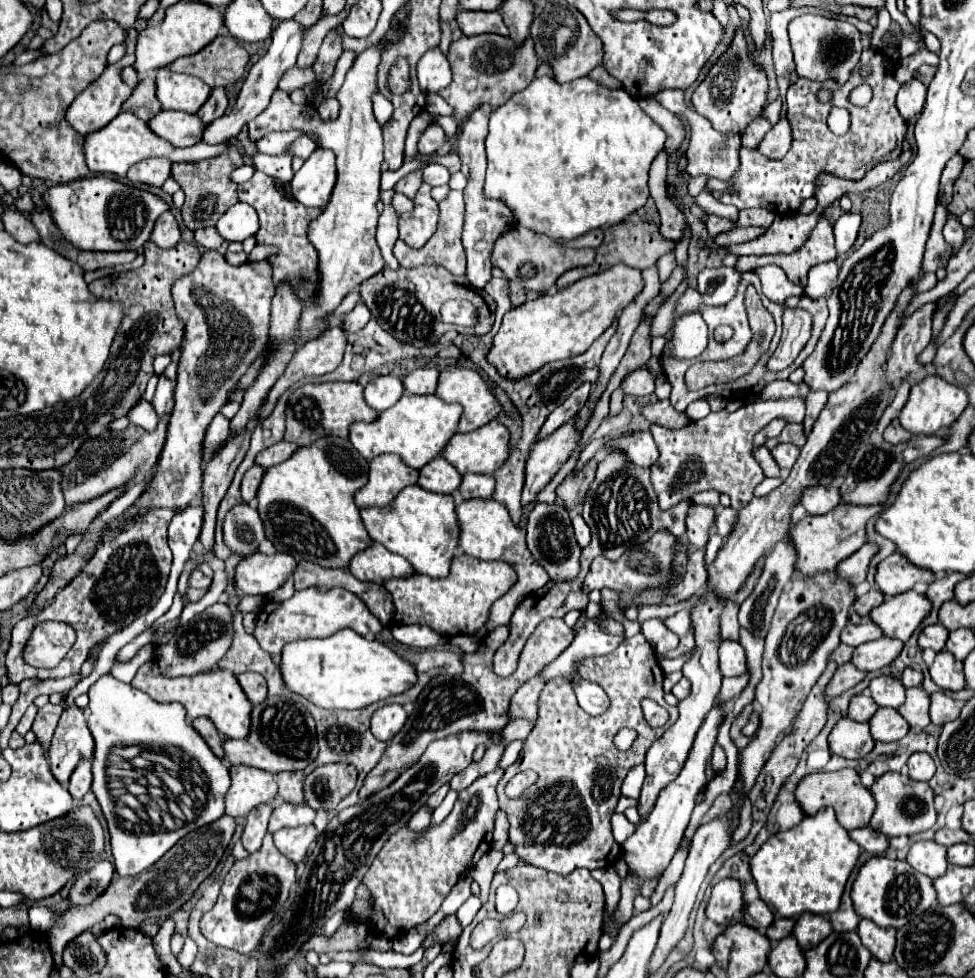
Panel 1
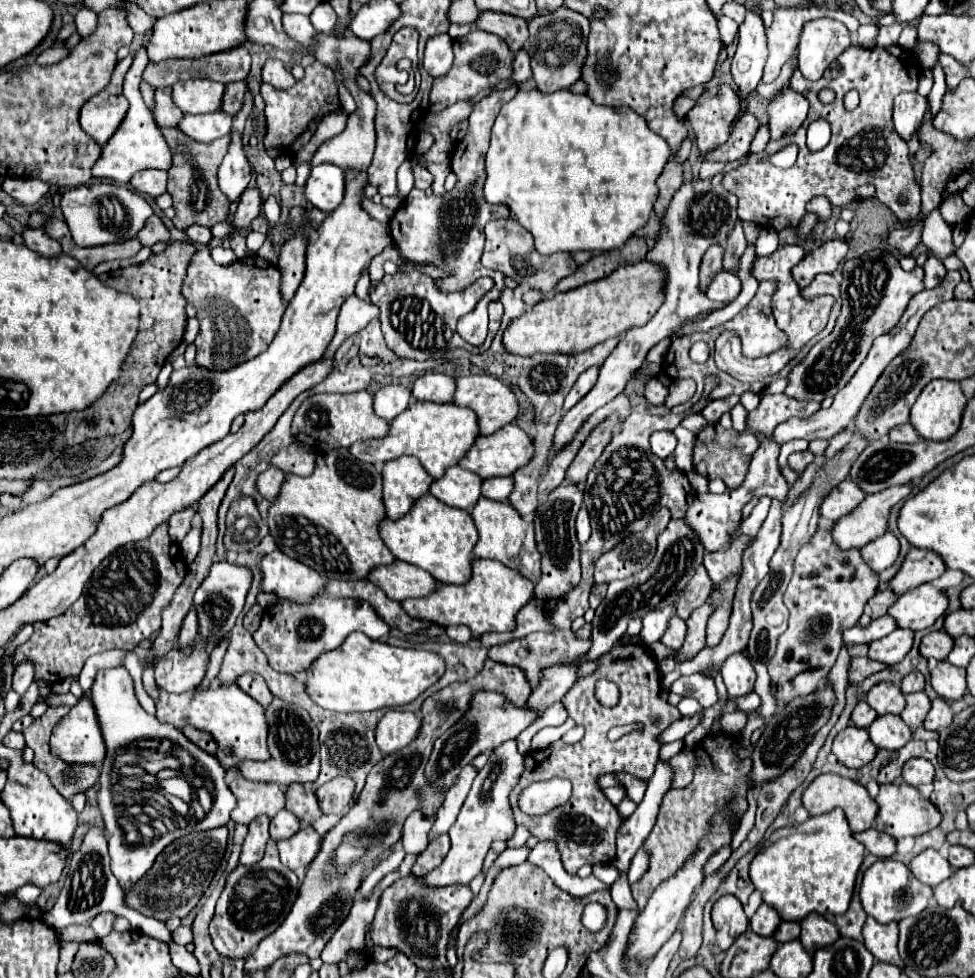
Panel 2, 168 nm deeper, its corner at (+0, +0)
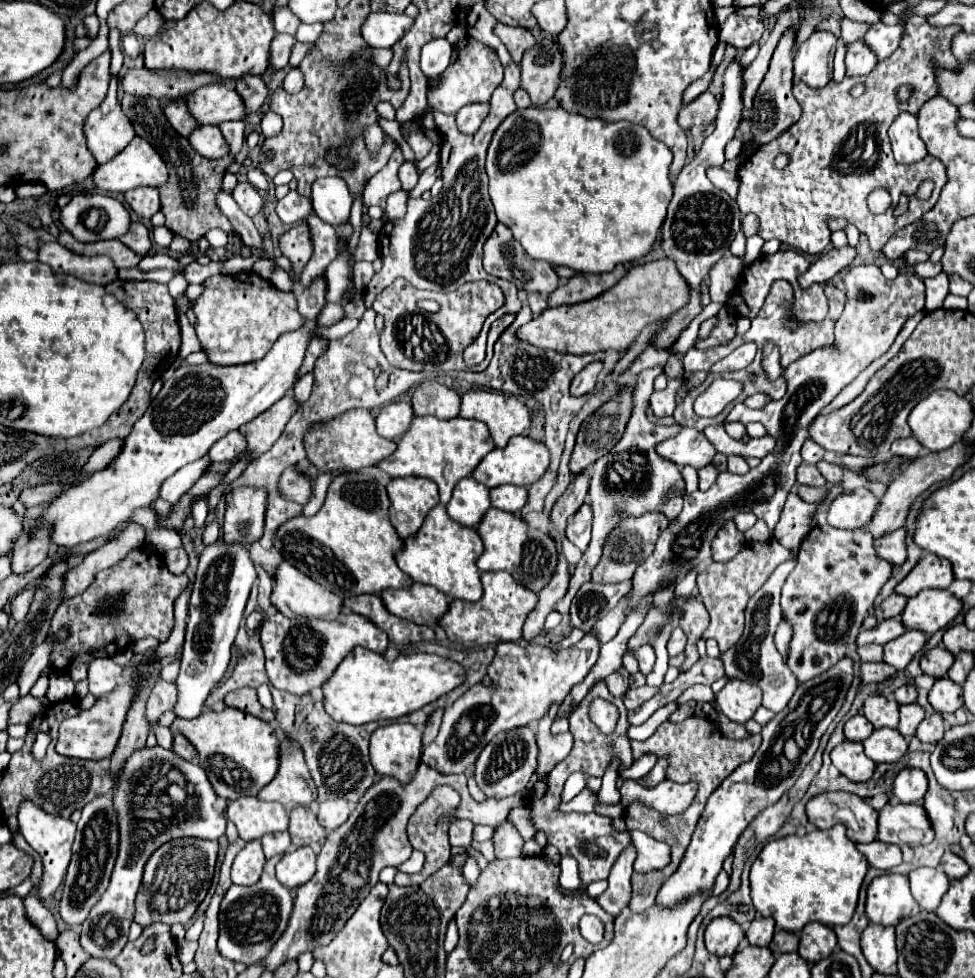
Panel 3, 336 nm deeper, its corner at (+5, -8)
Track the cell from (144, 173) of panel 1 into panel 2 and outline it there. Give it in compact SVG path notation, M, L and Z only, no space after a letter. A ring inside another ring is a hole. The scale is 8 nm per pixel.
M150 168L144 172L136 172L136 176L132 176L132 180L130 180L130 186L142 194L156 198L166 192L166 178L168 178L166 172Z

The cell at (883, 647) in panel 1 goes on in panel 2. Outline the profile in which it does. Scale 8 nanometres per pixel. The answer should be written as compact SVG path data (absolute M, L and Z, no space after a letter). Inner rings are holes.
M896 628L888 636L884 636L884 638L870 644L868 658L878 660L878 662L882 662L886 666L894 666L894 664L902 662L904 656L910 652L912 638L914 638L914 634L910 630Z

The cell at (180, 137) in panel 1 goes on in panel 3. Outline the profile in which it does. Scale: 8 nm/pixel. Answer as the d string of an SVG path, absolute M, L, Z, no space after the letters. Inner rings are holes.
M211 124L199 126L191 134L189 142L201 156L207 156L207 158L223 158L229 154L229 148L227 148L227 142L225 142L221 130Z

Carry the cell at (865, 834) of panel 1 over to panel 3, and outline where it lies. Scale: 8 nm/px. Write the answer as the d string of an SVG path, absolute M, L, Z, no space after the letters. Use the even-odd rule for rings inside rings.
M873 840L869 844L857 844L857 850L869 860L873 868L891 870L901 864L901 850L895 844L885 844L881 840Z

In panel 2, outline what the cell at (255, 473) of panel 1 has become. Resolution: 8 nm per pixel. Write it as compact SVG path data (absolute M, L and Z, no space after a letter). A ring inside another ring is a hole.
M270 466L268 470L264 470L260 476L258 476L258 480L256 480L256 488L258 488L258 492L262 494L262 498L266 498L266 500L274 500L274 496L278 494L278 490L280 490L280 484L284 482L284 472L280 470L280 468L274 468L274 466Z

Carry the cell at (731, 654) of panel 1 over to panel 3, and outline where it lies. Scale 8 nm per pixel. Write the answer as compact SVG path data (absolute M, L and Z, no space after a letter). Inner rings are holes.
M731 678L729 684L717 694L717 708L737 724L745 724L747 720L751 720L759 706L761 690L751 682Z

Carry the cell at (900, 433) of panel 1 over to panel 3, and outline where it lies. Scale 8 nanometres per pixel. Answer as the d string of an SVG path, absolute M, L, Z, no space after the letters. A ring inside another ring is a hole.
M911 436L911 438L903 438L903 440L895 440L895 444L891 446L891 452L895 456L905 456L905 458L919 458L923 446Z

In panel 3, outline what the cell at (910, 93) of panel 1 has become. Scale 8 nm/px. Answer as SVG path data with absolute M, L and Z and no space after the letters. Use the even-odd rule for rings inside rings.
M903 112L893 122L893 126L889 128L889 138L891 138L895 160L899 164L915 164L927 156L927 148L919 138L917 118L909 112Z

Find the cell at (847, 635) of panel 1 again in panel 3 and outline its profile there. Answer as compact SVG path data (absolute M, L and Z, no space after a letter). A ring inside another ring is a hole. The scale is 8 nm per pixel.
M889 618L889 620L879 622L873 630L863 630L863 632L859 632L859 636L857 636L857 646L863 646L863 644L887 644L889 640L901 636L905 630L907 630L907 628L903 626L901 620Z

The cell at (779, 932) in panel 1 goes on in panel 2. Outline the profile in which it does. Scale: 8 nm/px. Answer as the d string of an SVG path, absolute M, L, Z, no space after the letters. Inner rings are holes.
M780 922L780 926L776 928L776 932L772 934L772 938L776 942L788 942L788 940L796 940L800 936L800 924L798 922Z

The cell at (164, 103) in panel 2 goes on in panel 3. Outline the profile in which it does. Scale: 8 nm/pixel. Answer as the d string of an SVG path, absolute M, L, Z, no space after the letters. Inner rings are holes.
M183 98L173 100L165 106L165 116L171 122L171 126L181 134L181 136L191 136L191 132L199 126L199 122L191 116L189 112L189 120L187 120L187 104L183 102Z

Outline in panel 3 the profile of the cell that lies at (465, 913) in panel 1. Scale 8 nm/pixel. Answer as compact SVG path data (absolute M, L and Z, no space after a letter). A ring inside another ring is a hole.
M473 856L467 858L467 862L465 862L465 866L463 866L463 874L465 874L465 878L471 882L471 886L477 882L477 878L479 878L479 868L477 868L477 860L475 860Z

